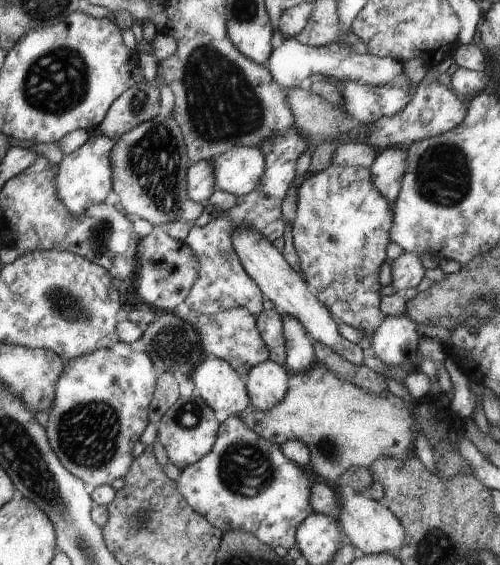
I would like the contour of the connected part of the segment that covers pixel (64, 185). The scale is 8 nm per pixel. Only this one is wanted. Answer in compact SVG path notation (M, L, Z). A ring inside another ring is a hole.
M103 135L90 137L85 145L69 155L64 155L58 163L55 178L58 196L73 215L80 216L91 206L103 203L105 197L114 189L113 160L110 155L115 143L115 140Z

